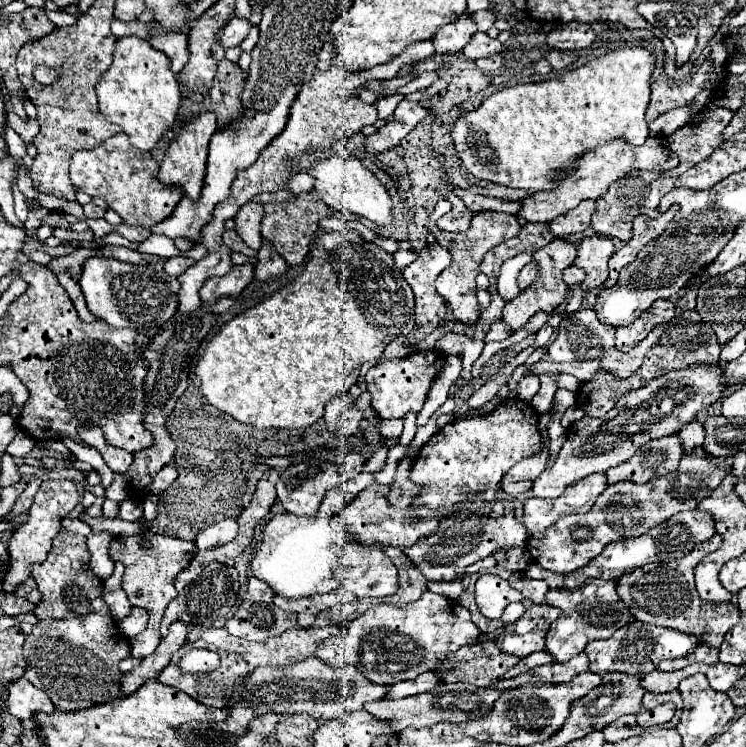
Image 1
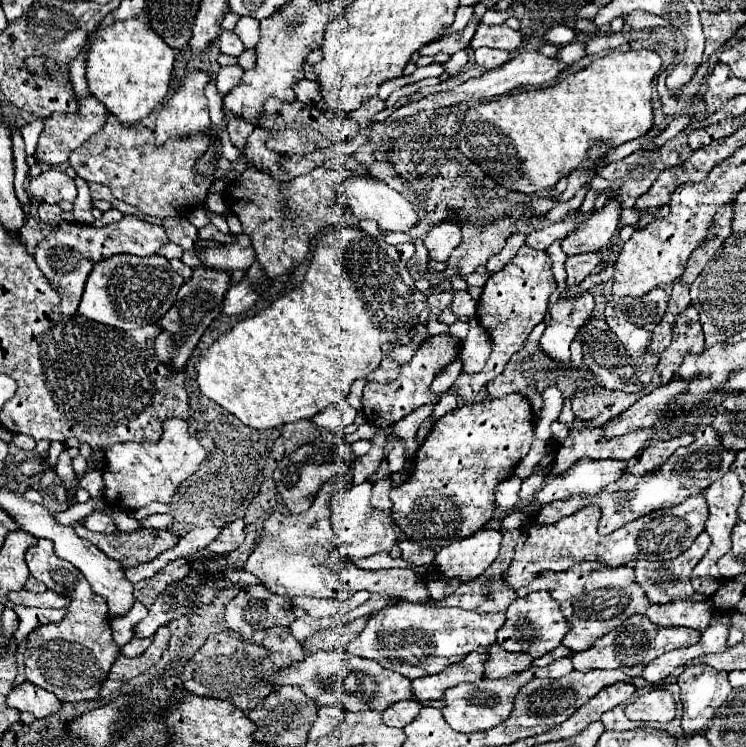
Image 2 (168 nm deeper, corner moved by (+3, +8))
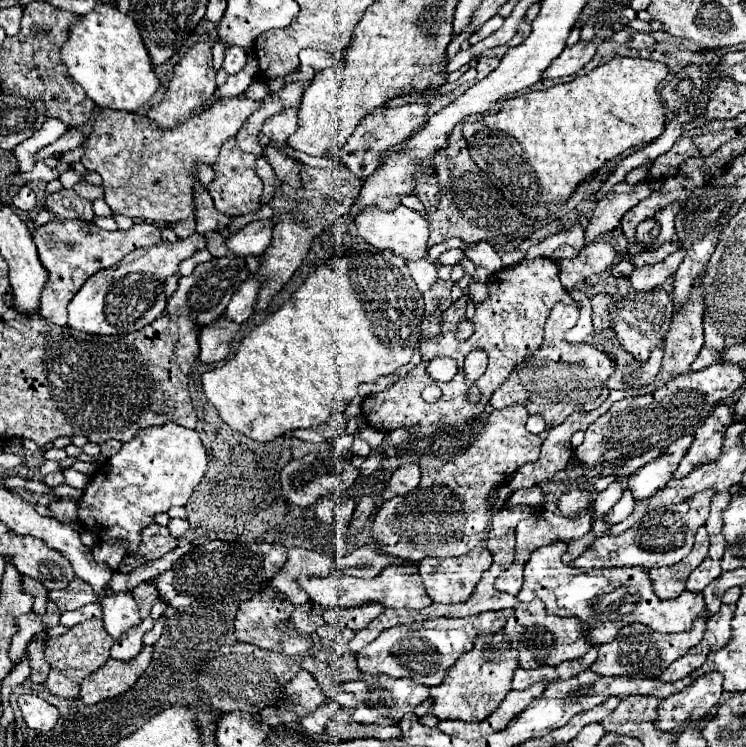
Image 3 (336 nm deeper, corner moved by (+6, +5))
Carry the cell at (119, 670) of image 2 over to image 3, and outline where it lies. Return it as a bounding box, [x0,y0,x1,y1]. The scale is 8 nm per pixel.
[80,646,152,704]

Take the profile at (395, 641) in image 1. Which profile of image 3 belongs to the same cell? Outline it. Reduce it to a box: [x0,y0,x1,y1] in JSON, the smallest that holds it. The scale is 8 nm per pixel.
[356,608,512,686]

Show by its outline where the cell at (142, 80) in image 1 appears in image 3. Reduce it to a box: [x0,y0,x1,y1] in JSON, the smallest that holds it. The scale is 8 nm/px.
[62,6,160,112]

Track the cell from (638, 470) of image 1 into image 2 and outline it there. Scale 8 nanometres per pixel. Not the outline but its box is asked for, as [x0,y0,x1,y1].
[629,435,693,475]

